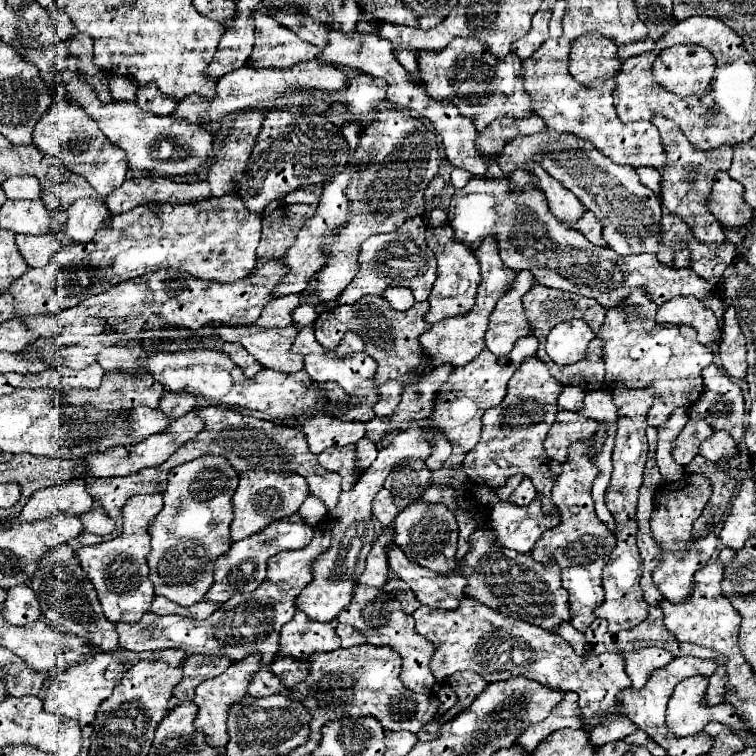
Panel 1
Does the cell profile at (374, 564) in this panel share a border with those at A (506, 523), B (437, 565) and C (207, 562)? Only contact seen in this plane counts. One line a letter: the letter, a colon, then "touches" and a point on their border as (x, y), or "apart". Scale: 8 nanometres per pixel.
A: apart
B: touches (394, 534)
C: apart

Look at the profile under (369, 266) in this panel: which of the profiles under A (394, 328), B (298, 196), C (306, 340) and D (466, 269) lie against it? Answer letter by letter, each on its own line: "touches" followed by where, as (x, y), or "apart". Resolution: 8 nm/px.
A: touches (360, 300)
B: apart
C: apart
D: touches (434, 259)

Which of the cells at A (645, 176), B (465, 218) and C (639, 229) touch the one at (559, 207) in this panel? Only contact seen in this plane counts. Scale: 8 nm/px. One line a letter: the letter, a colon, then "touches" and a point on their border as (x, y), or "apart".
A: apart
B: touches (552, 214)
C: touches (561, 183)

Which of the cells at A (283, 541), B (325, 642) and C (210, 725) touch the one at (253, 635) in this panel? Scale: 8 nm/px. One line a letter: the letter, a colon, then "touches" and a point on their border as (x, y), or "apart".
A: touches (266, 568)
B: touches (281, 629)
C: touches (249, 655)

